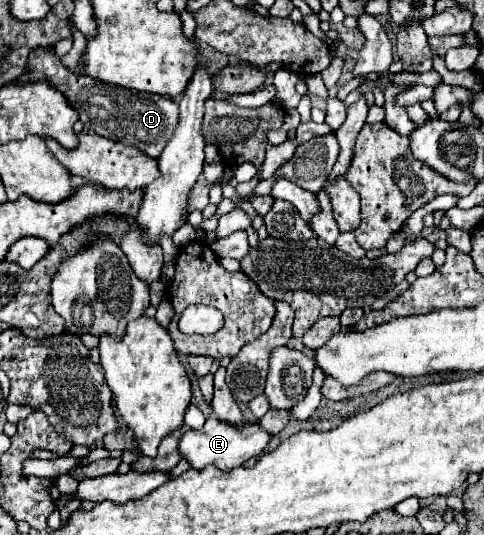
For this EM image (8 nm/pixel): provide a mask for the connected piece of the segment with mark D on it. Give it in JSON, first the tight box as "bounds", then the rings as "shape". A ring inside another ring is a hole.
{"bounds":[27,47,177,157],"shape":[[[37,47],[35,51],[31,51],[27,69],[49,75],[51,87],[61,91],[69,99],[71,107],[79,113],[81,121],[89,123],[95,129],[95,133],[113,141],[121,141],[125,145],[141,147],[147,151],[147,155],[159,157],[165,143],[171,139],[177,127],[177,103],[173,99],[129,91],[123,87],[113,87],[113,85],[95,81],[93,77],[77,77],[71,71],[67,71],[67,67],[55,55],[53,47]],[[55,79],[65,79],[65,81],[55,81]]]}

